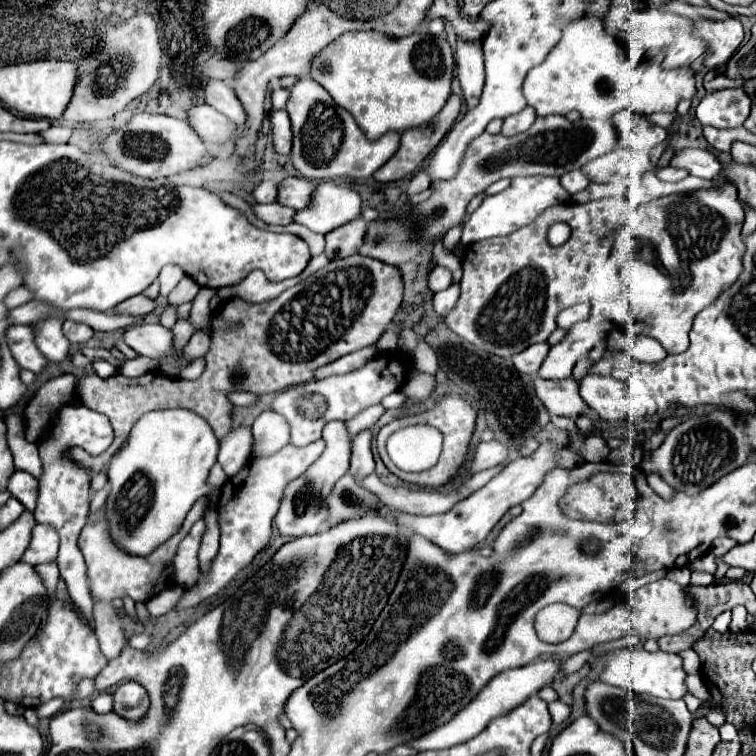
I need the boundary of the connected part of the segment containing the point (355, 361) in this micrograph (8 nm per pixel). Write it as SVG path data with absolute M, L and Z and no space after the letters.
M364 349L354 351L350 355L344 355L332 363L328 363L326 367L320 367L316 371L316 379L328 377L328 375L340 375L340 373L350 373L352 369L360 369L360 365L364 363Z

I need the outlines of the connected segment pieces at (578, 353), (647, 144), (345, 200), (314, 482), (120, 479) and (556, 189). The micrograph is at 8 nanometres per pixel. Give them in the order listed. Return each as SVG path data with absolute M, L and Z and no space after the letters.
M580 321L576 323L566 339L554 347L550 347L548 357L544 359L538 375L544 379L564 379L572 373L576 361L584 357L594 345L606 339L608 331L614 325L610 321Z
M620 111L612 117L612 123L618 129L620 145L632 147L632 149L652 149L666 141L668 131L664 127L658 127L650 123L644 115L632 113L632 111Z
M332 181L318 183L312 203L298 211L294 221L306 225L314 233L330 233L362 213L362 199L354 189L334 185Z
M328 421L322 431L322 439L326 441L324 453L318 457L316 463L312 463L302 477L292 481L284 493L284 501L280 503L280 509L274 517L274 525L280 531L280 535L288 537L302 537L302 535L312 535L318 533L320 527L328 519L328 503L326 497L332 491L332 485L348 471L350 467L350 439L348 431L342 421Z
M188 409L144 413L144 417L140 417L140 421L132 427L124 447L112 457L106 471L110 483L110 495L106 499L106 519L110 537L116 543L116 547L126 551L128 555L146 557L158 545L162 545L162 541L168 541L172 535L176 535L196 499L205 495L219 496L220 488L208 485L208 471L216 463L216 457L218 439L200 415Z
M546 175L516 177L516 179L512 179L512 185L506 191L486 197L484 203L468 217L468 221L464 221L464 231L462 231L460 241L464 245L470 245L470 243L484 241L490 237L510 235L516 229L534 221L544 209L566 203L568 199L570 199L570 195L564 191L564 187L560 185L560 179L556 179L556 177L546 177Z

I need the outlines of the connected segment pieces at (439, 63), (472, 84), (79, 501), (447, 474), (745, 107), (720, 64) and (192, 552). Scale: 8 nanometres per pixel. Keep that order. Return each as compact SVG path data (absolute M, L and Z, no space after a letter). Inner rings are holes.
M350 31L328 45L314 61L312 61L312 77L338 101L340 107L352 113L360 129L370 141L376 141L388 131L402 133L404 129L412 129L416 125L428 123L440 109L446 105L450 97L450 83L454 71L454 55L446 37L430 35L430 33L412 33L410 37L390 39L372 31Z
M458 37L456 45L456 71L458 81L464 91L464 101L472 109L478 105L482 85L484 85L484 61L482 61L482 43L464 41Z
M64 405L58 415L54 417L54 429L46 429L40 439L40 457L44 463L44 475L40 477L40 495L38 505L34 511L36 523L46 523L56 529L60 535L60 551L58 551L58 569L60 577L66 581L66 589L70 593L72 603L76 605L78 613L86 619L90 629L94 629L94 615L92 615L92 597L88 591L88 577L86 577L86 563L78 549L78 535L88 519L88 505L90 505L90 475L78 463L64 459L64 449L68 445L84 447L86 451L106 451L112 443L112 425L108 417L96 413L86 407L72 407Z
M456 395L444 397L444 399L442 399L434 409L430 409L430 411L424 411L424 413L414 415L414 417L402 417L402 419L396 419L396 421L388 423L386 427L382 427L380 433L378 433L378 437L376 437L376 439L378 439L378 453L380 453L380 459L384 461L384 465L388 467L390 473L394 473L396 477L400 477L400 479L404 479L404 481L410 481L410 483L416 483L416 485L428 487L428 489L440 487L440 485L444 485L446 481L450 481L450 479L460 471L462 461L464 461L464 457L466 457L466 451L468 451L468 441L470 441L472 431L474 431L474 423L476 423L476 411L474 411L466 401L462 401L462 399L456 397ZM408 425L434 425L434 427L442 433L442 437L444 437L444 447L442 447L442 453L440 453L440 461L438 461L432 469L428 469L428 471L406 473L406 471L396 469L396 467L392 465L392 461L388 459L388 453L386 453L386 439L388 439L394 431L398 431L398 429L402 429L402 427L408 427Z
M742 87L722 89L704 95L696 107L696 117L702 125L718 129L737 128L748 118L751 104L751 99Z
M738 17L726 19L726 21L700 21L702 37L708 43L708 49L704 53L704 65L708 69L722 71L726 61L732 57L732 53L740 47L744 39L744 29Z
M196 521L190 529L188 537L180 543L178 555L176 555L176 583L182 587L192 587L200 577L200 565L198 565L198 549L202 535L206 531L204 521Z

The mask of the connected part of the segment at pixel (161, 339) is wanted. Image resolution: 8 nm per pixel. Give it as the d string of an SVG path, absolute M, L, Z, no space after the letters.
M138 323L124 331L124 341L138 355L158 357L172 349L172 331L164 329L158 323Z

